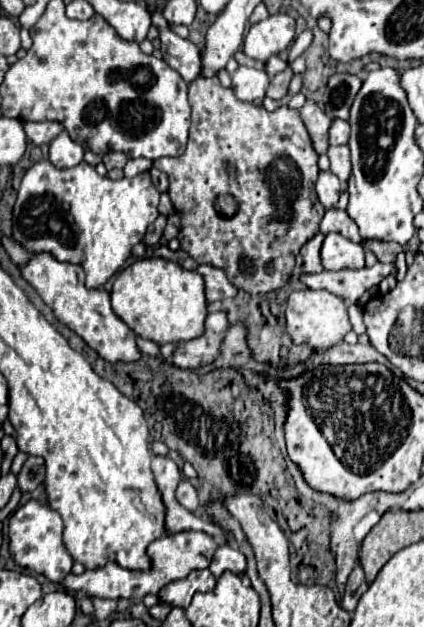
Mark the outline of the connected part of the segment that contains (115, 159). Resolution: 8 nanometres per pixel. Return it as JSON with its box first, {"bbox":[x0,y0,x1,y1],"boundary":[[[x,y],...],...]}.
{"bbox":[103,152,127,170],"boundary":[[[109,152],[103,156],[103,164],[107,166],[107,170],[111,168],[123,168],[127,162],[127,156],[123,152]]]}

